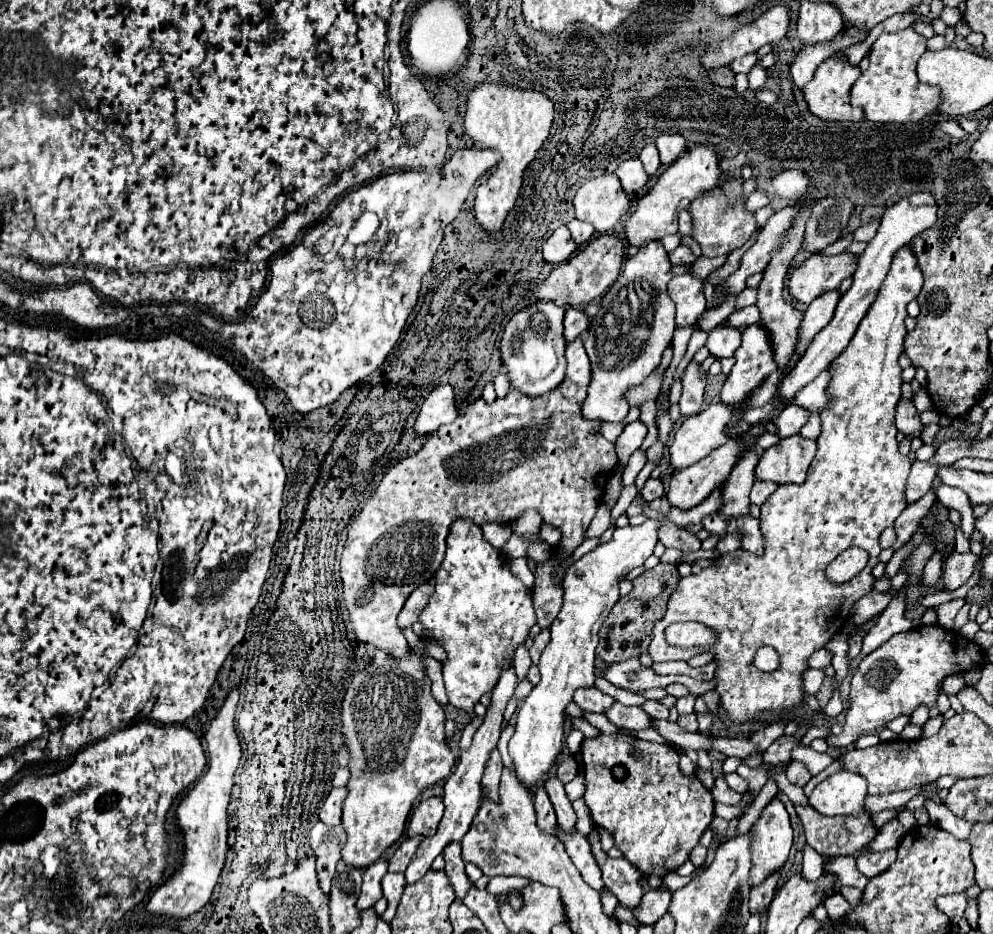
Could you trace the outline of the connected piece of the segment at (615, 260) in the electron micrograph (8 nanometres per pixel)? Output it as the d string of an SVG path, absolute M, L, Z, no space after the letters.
M604 233L595 237L587 247L579 249L569 263L551 271L551 275L535 287L535 295L539 299L551 299L557 305L585 307L589 301L603 295L613 281L617 281L621 265L625 259L625 245L615 234Z

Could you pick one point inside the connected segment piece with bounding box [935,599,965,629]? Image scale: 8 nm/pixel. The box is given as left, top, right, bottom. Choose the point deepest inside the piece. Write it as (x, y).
(946, 612)

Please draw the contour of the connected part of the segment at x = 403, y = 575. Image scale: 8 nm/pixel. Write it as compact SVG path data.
M579 337L567 345L565 357L567 375L557 389L541 397L527 397L511 389L507 397L497 399L493 405L487 405L483 399L479 399L471 403L467 407L467 413L457 417L451 425L443 425L435 433L431 433L419 453L403 455L399 463L395 463L387 471L373 497L347 525L347 541L343 545L339 571L343 579L345 605L349 609L351 623L359 641L377 643L377 649L391 651L391 655L395 657L409 657L409 643L397 627L397 615L413 589L417 589L425 581L431 581L441 567L449 525L453 525L453 521L461 517L469 517L479 527L483 527L485 523L509 525L523 513L523 507L537 509L545 523L563 531L561 546L555 547L555 552L551 553L551 561L537 567L533 583L537 625L543 629L553 623L563 605L563 589L555 587L551 581L553 567L583 543L583 533L587 531L591 519L601 505L607 479L619 463L615 445L609 443L601 433L597 433L599 421L585 421L585 417L581 417L581 405L585 401L591 377L591 363Z

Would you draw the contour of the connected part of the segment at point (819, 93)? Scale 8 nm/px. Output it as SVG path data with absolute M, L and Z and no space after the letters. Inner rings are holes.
M833 55L827 61L823 61L819 65L813 81L809 81L803 87L811 113L821 119L831 119L831 121L859 121L863 117L863 113L861 113L861 109L853 107L849 101L849 89L853 87L853 81L857 81L859 75L861 75L861 69L853 63L849 63L845 55Z

